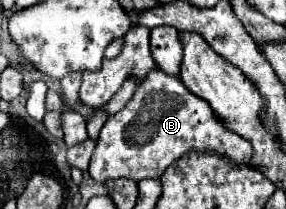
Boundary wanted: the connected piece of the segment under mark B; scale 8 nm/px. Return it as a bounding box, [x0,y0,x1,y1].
[89,70,251,184]

